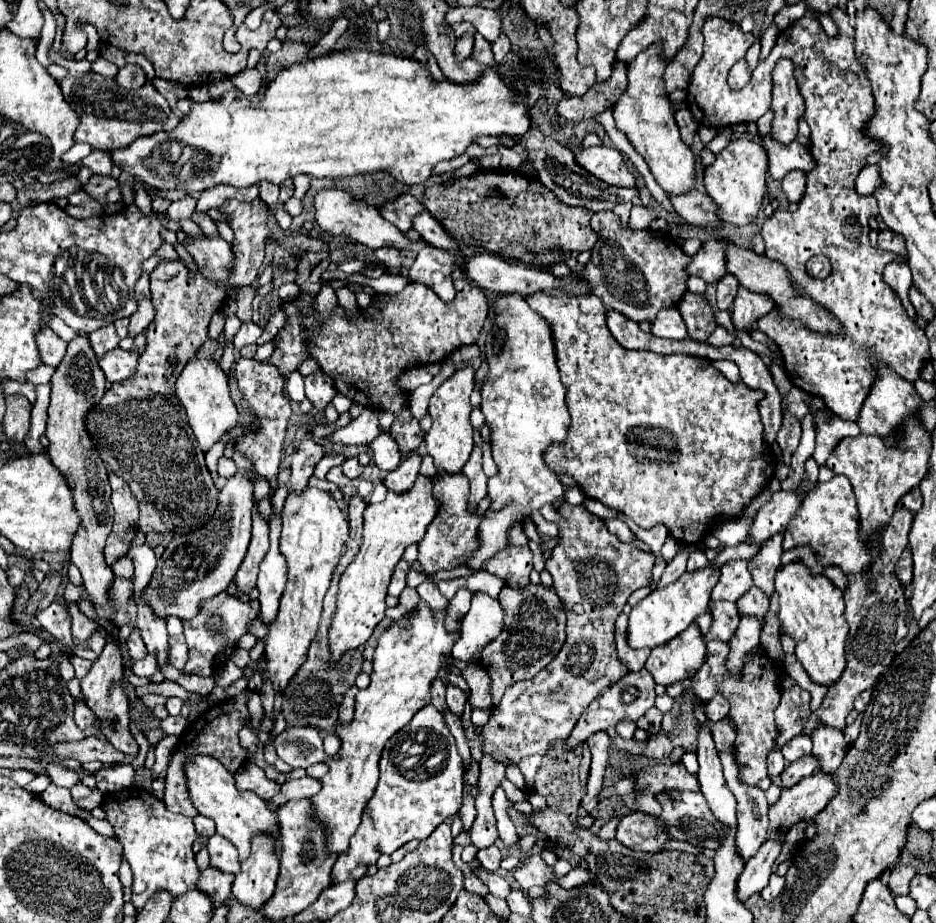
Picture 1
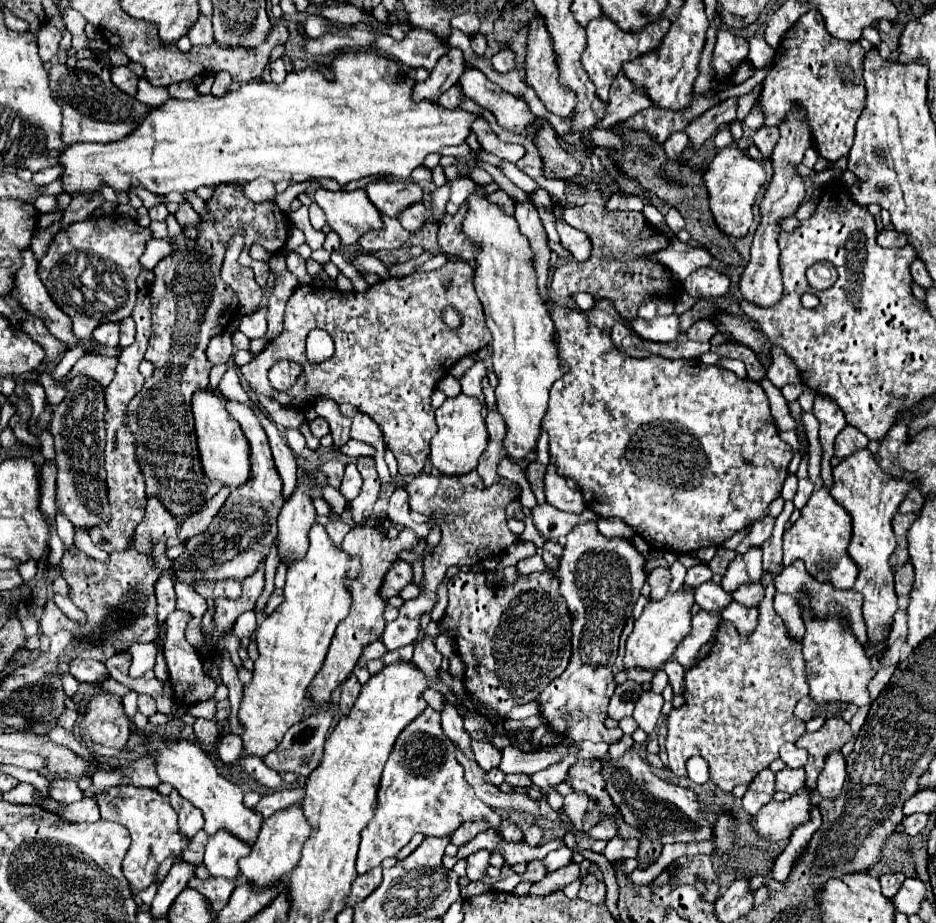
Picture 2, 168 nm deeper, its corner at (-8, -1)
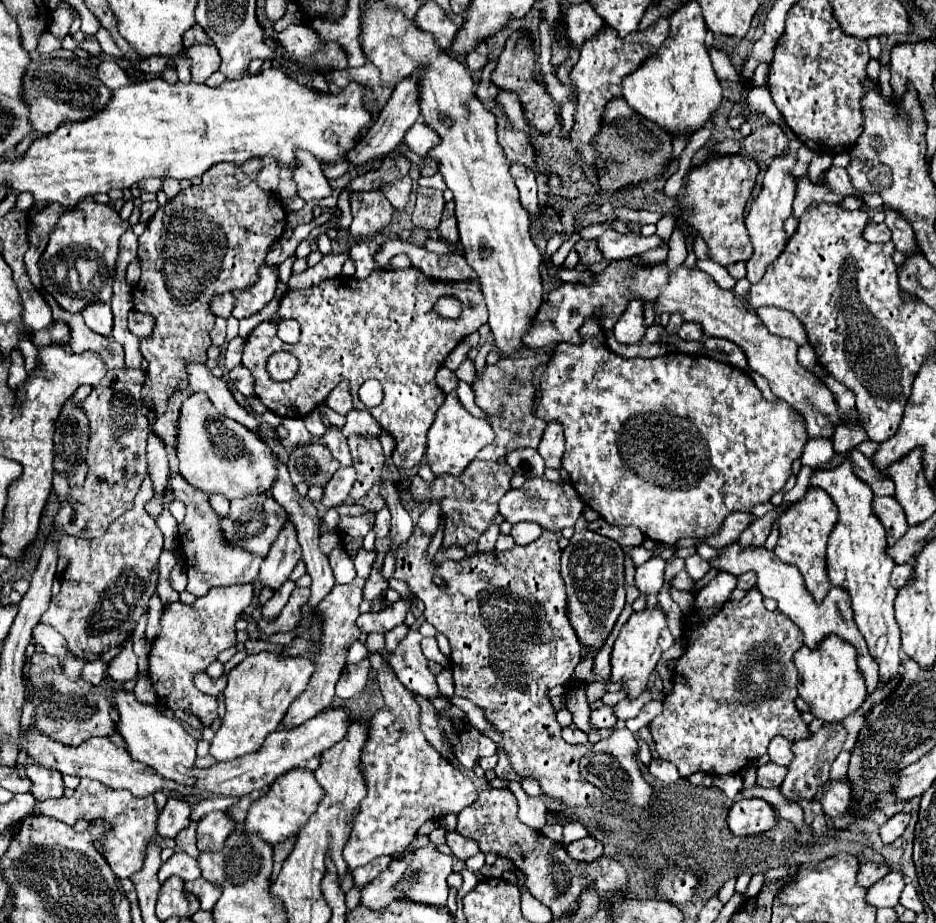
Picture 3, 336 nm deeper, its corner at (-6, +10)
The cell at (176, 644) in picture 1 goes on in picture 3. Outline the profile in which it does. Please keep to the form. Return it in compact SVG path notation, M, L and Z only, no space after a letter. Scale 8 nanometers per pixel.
M253 584L211 588L205 598L197 598L193 604L175 602L165 606L161 616L161 630L151 642L149 650L149 682L165 708L189 710L209 726L217 720L217 698L201 694L193 684L193 674L205 672L205 668L227 648L235 646L235 622L241 612L253 600Z

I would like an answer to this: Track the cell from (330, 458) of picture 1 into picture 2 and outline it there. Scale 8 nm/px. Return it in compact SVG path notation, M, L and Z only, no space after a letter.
M323 487L323 499L333 507L333 513L335 515L341 515L345 511L345 497L341 495L339 489L333 489L333 487Z

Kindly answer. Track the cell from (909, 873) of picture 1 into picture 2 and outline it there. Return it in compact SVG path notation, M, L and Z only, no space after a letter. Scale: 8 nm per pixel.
M887 873L887 875L883 875L879 881L881 881L881 891L883 891L883 895L885 897L893 897L895 895L895 891L899 891L899 887L903 885L903 881L905 881L907 877L903 875L903 873Z

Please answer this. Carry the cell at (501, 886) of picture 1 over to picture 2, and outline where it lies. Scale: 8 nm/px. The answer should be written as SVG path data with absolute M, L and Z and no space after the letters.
M479 849L477 853L473 853L473 855L467 857L467 861L469 861L469 865L467 865L467 877L471 881L481 881L487 875L489 855L491 853L487 849Z

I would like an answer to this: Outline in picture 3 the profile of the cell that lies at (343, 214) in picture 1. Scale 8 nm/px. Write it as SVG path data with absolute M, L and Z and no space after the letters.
M297 150L297 168L293 168L293 180L297 184L297 194L303 200L325 198L331 194L331 186L321 172L321 162L311 156L311 152Z

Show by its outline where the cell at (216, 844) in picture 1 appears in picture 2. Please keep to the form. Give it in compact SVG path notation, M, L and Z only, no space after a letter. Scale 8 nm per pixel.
M217 831L205 845L205 865L213 877L235 879L239 873L237 861L249 855L249 847L227 831Z

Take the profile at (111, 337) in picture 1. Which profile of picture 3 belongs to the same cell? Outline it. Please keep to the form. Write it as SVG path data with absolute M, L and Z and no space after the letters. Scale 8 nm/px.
M95 302L95 304L85 306L83 312L81 312L81 316L85 318L85 324L93 332L97 332L97 334L101 334L105 338L111 336L111 330L113 330L113 314L111 314L111 306L107 302Z

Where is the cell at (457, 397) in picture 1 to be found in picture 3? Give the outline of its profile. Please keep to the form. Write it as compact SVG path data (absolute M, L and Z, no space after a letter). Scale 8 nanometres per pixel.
M457 392L447 394L443 406L437 410L435 422L427 432L427 462L433 470L435 476L441 474L451 474L451 476L461 476L463 470L475 460L477 452L491 444L495 438L491 426L487 420L479 420L473 414L469 414L463 404L457 398Z

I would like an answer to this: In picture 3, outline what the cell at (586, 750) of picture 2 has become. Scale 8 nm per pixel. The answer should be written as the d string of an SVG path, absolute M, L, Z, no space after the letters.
M569 724L563 728L563 738L569 742L569 744L587 744L587 734L581 732L575 724Z

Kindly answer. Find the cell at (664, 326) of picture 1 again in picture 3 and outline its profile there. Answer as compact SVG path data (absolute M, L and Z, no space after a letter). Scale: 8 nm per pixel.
M633 300L627 306L623 316L615 324L613 334L621 344L637 344L637 342L641 342L641 338L645 334L645 326L643 326L643 310L641 310L639 302Z

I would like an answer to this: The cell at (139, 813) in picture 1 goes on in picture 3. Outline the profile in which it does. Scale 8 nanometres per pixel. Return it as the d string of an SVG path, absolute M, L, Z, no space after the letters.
M83 778L79 782L79 786L75 788L75 794L71 798L55 798L55 800L37 802L33 808L33 814L57 818L65 824L75 824L79 818L87 820L89 824L95 824L97 820L105 820L105 824L111 824L109 832L103 836L103 840L101 840L101 844L97 844L97 848L101 848L101 854L105 854L105 860L109 862L109 866L113 868L117 878L129 878L131 874L141 870L143 858L145 858L145 848L151 840L155 840L163 848L174 849L176 846L173 840L161 838L155 830L159 814L157 814L153 796L133 798L133 796L129 796L127 790L113 790L105 784L101 784L97 780L89 780L89 778Z

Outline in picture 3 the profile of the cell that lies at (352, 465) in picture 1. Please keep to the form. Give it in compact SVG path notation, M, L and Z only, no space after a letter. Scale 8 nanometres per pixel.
M353 466L349 468L339 468L333 478L325 484L323 488L323 506L325 508L333 508L333 506L339 506L347 500L349 492L351 492L351 486L353 486L353 480L355 480L355 470Z

